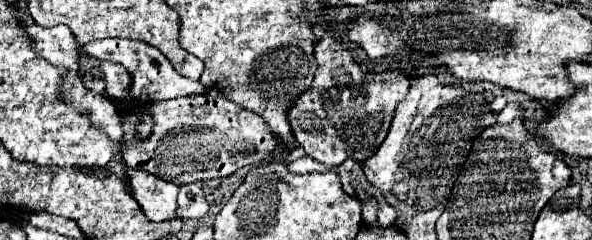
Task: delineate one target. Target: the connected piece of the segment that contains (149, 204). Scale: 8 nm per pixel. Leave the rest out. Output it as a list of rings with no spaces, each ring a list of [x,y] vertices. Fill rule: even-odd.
[[[128,168],[128,180],[132,184],[132,194],[136,194],[138,204],[150,220],[162,222],[176,218],[176,184],[164,182],[162,178],[156,178],[148,172],[140,172],[136,168]]]

